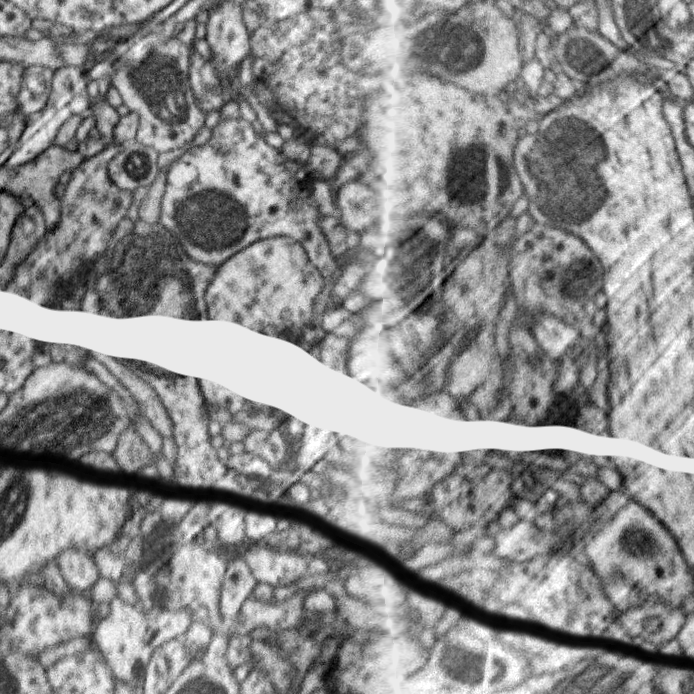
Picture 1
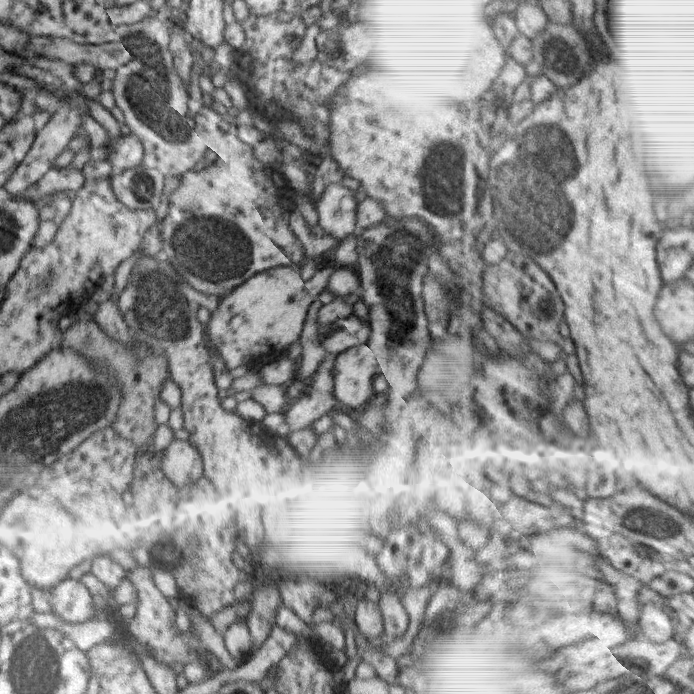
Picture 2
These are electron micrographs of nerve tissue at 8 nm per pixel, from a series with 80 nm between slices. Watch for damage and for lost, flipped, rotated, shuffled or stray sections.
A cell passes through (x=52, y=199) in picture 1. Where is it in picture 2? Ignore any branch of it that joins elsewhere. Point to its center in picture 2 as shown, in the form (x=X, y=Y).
(x=56, y=180)

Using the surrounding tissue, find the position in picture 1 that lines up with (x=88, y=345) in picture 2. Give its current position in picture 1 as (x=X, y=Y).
(x=76, y=364)

